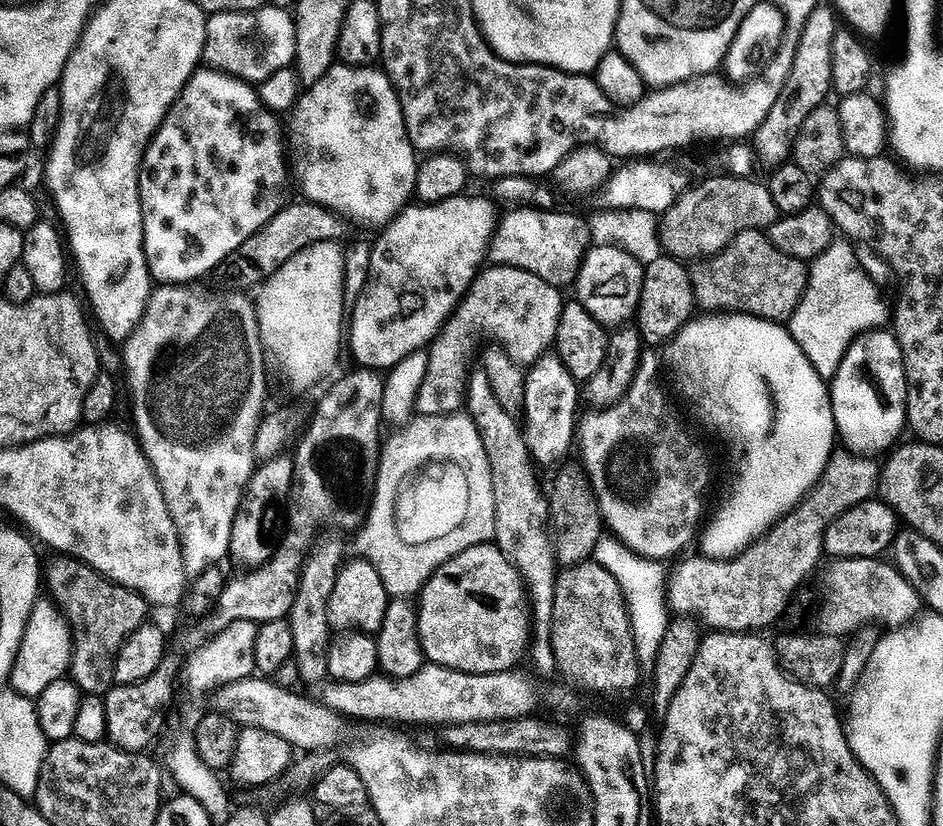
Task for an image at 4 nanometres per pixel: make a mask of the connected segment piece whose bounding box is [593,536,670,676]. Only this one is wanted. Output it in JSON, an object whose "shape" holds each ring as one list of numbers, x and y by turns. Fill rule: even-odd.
{"shape":[[602,536,595,547,593,561,618,581,623,590,631,628,635,634,635,650,638,654,641,673,650,676,657,665,658,650,670,623,670,610,667,606,667,573,659,561,646,559,632,552,613,536]]}

